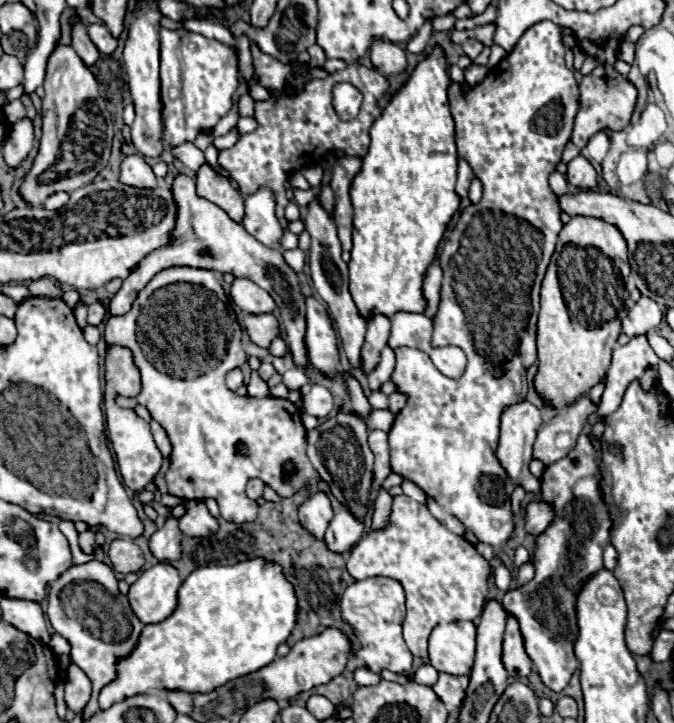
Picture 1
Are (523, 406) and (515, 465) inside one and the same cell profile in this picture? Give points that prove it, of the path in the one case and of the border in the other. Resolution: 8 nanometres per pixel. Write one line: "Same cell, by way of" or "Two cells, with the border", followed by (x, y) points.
Same cell, by way of (517, 428)

